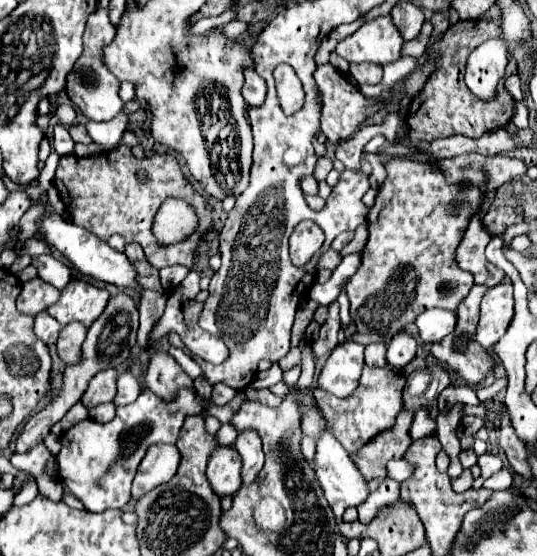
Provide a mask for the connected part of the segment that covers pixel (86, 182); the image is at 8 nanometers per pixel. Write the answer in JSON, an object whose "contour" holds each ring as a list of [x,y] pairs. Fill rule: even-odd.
{"contour":[[[119,147],[113,151],[105,151],[95,157],[77,157],[77,155],[65,155],[59,159],[59,167],[55,173],[53,183],[57,185],[61,199],[67,205],[67,211],[73,217],[73,223],[79,227],[85,227],[87,231],[93,231],[99,239],[109,239],[113,233],[119,233],[125,237],[127,243],[139,243],[145,253],[147,261],[161,269],[165,265],[193,265],[193,251],[199,241],[199,233],[205,231],[207,223],[207,205],[205,199],[193,189],[193,185],[183,177],[181,167],[177,165],[177,159],[173,155],[153,155],[147,159],[137,159],[131,153],[131,147]],[[137,169],[147,169],[151,179],[149,183],[139,183],[135,173]],[[167,197],[181,197],[195,207],[199,217],[199,227],[195,235],[189,235],[185,241],[175,243],[175,247],[163,247],[151,227],[155,221],[155,211],[161,207],[163,199]]]}

